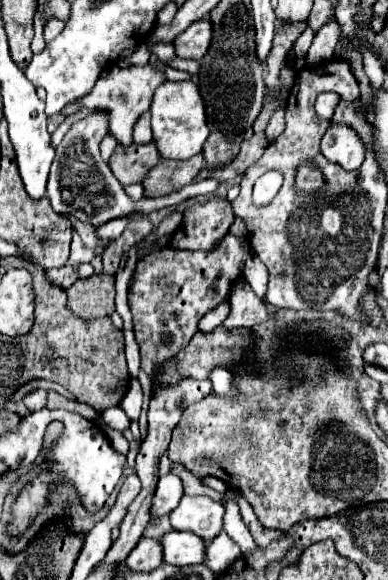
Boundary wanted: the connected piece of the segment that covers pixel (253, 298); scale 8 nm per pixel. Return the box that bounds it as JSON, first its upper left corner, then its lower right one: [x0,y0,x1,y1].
[223,276,273,328]

